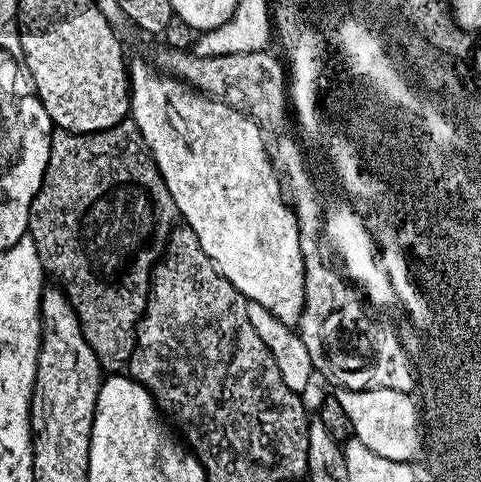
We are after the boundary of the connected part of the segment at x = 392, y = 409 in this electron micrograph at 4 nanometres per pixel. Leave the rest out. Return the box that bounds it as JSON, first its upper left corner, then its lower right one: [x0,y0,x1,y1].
[337,390,423,461]

